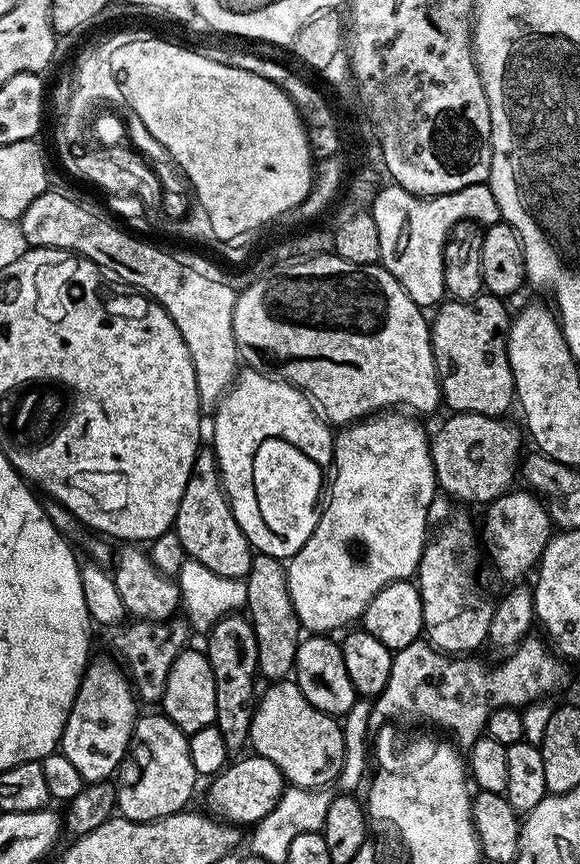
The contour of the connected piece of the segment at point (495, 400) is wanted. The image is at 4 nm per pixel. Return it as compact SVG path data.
M481 294L472 300L449 299L435 309L430 320L432 334L432 353L436 363L436 376L440 379L440 395L445 405L452 407L456 414L473 412L479 416L505 415L504 411L514 404L512 371L508 361L508 326L510 311L503 299L491 294Z

